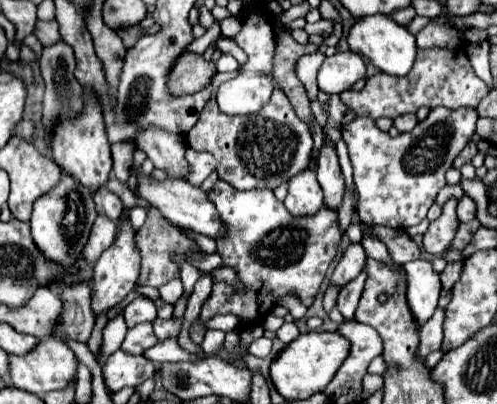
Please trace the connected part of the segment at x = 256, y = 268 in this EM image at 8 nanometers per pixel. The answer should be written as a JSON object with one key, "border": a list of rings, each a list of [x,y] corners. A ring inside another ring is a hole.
{"border":[[[218,181],[208,197],[216,205],[228,229],[226,237],[218,241],[218,253],[222,255],[226,267],[236,269],[240,281],[246,285],[246,293],[238,295],[234,287],[226,283],[214,283],[210,297],[202,305],[200,317],[192,323],[192,341],[198,346],[202,344],[206,333],[202,323],[218,313],[234,313],[242,319],[242,325],[246,327],[252,323],[260,325],[268,311],[276,305],[278,297],[284,293],[296,293],[302,303],[310,307],[342,239],[338,213],[322,205],[322,211],[314,215],[294,217],[284,209],[284,203],[274,197],[274,191],[238,191],[226,181]]]}

